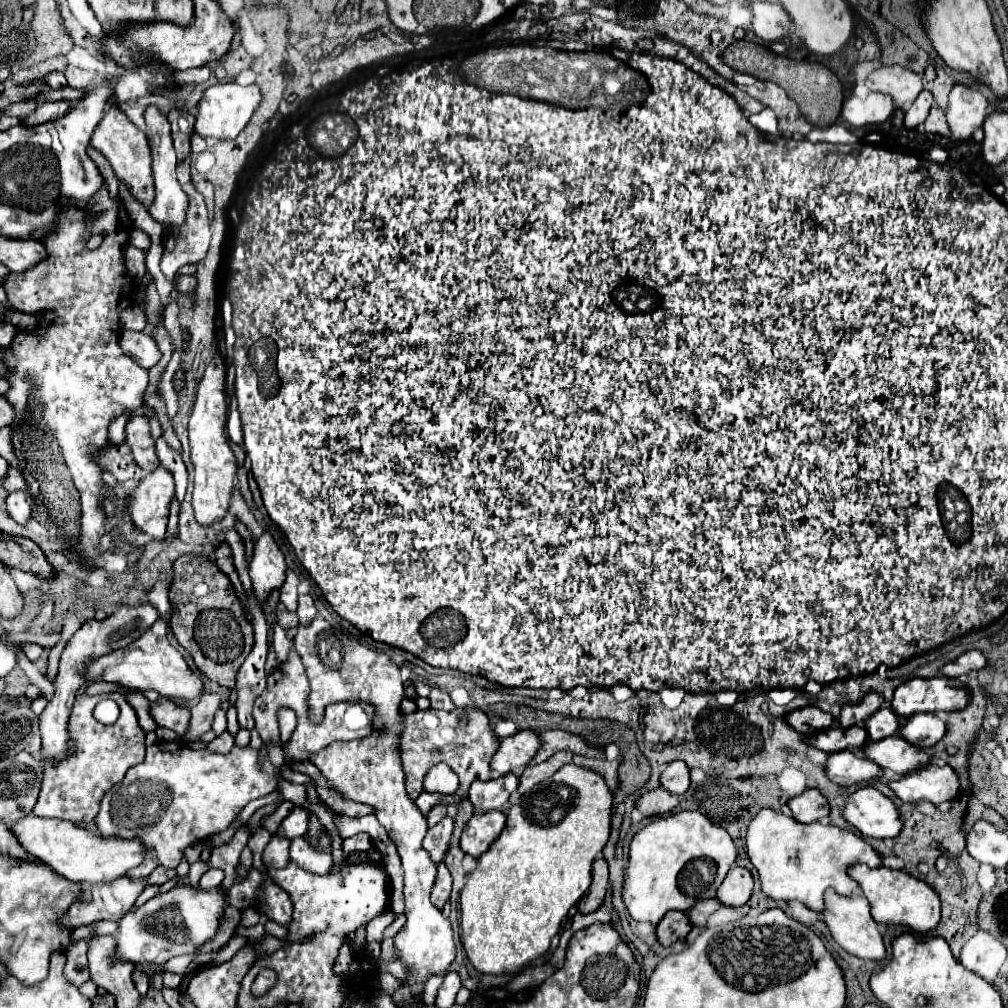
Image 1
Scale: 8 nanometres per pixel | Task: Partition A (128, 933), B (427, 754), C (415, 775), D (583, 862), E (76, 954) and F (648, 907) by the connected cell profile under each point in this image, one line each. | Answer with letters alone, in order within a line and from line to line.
A
B C
D
E
F

